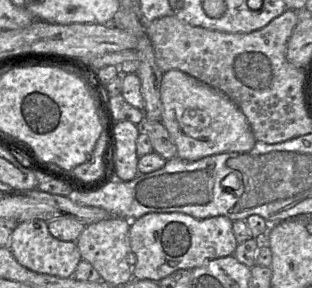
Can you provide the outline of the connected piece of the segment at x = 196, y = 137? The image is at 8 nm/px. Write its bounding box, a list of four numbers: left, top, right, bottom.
[160,69,257,162]

